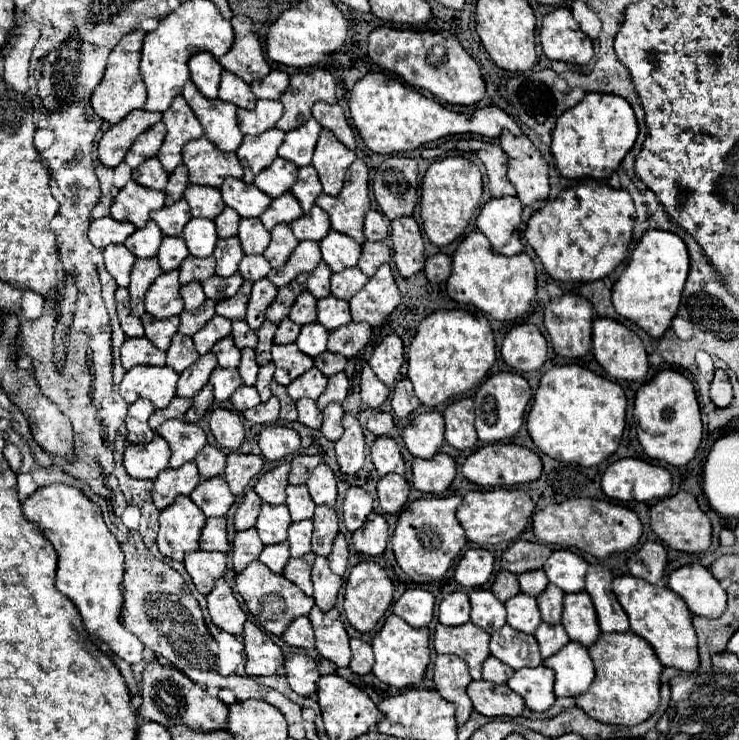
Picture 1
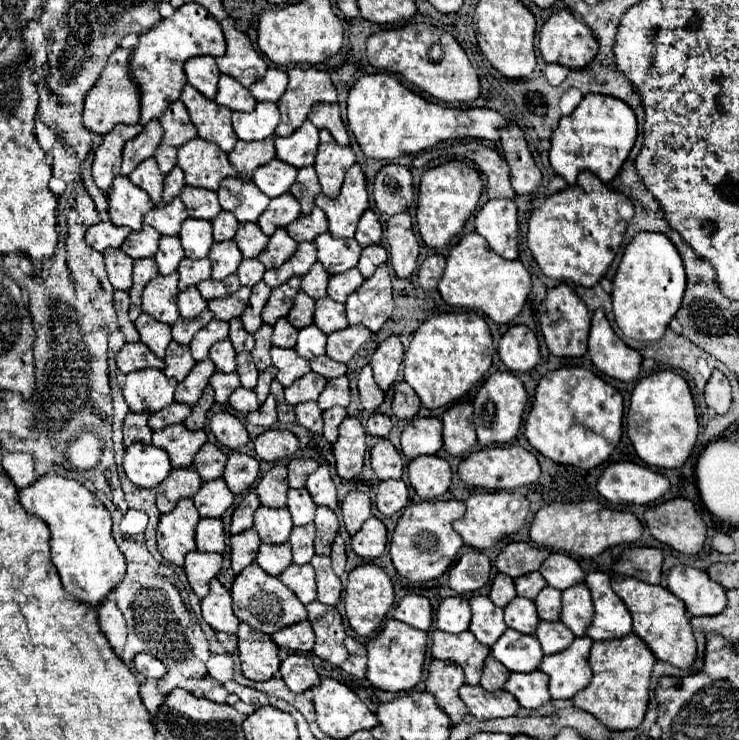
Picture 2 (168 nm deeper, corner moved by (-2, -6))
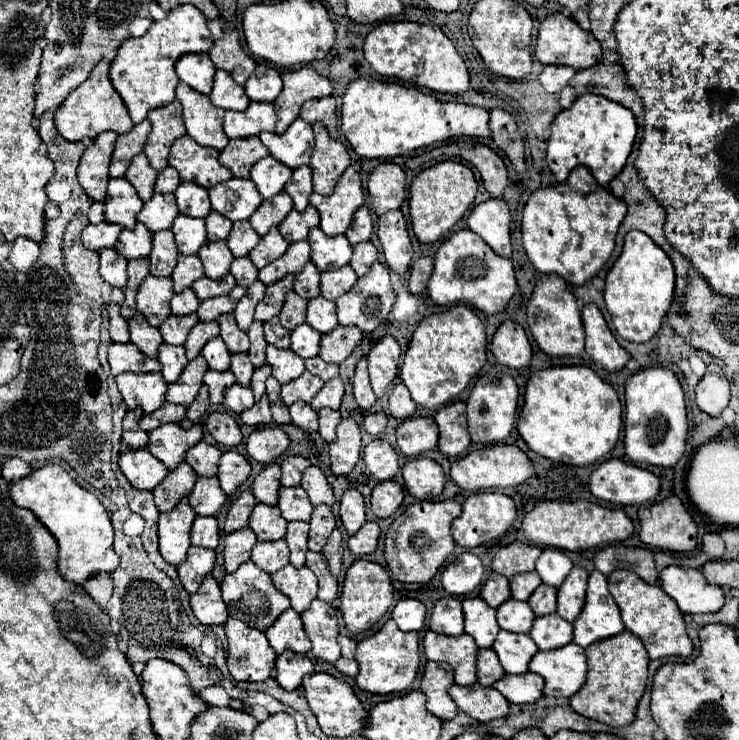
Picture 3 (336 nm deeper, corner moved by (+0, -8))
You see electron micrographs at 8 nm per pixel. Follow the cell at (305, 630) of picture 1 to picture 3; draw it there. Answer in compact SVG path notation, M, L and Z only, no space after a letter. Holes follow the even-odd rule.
M288 609L286 613L282 613L278 621L266 629L266 637L278 655L284 653L286 649L294 653L310 651L310 639L306 637L302 619L294 609Z

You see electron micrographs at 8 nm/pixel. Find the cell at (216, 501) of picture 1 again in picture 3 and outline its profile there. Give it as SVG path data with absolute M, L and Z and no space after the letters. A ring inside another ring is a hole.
M200 477L188 499L198 515L216 515L228 497L222 493L216 477Z

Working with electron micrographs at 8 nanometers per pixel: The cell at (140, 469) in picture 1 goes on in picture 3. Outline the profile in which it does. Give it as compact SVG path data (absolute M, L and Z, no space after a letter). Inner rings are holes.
M146 447L122 455L118 465L130 485L146 491L152 491L168 475L166 465L162 465Z

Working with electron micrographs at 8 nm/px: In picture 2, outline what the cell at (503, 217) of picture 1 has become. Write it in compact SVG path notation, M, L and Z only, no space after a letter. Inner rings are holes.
M490 199L476 213L476 233L504 259L518 257L518 215L512 199Z

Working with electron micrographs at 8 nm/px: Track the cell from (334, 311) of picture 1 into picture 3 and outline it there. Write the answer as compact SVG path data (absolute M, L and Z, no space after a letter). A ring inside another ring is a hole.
M316 297L308 301L308 315L306 323L314 327L318 333L330 333L330 329L338 327L336 319L336 303L324 297Z

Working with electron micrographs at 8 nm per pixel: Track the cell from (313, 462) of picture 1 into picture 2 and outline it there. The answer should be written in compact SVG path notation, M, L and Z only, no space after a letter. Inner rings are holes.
M292 459L288 463L288 485L290 487L304 487L308 475L318 467L314 459Z

